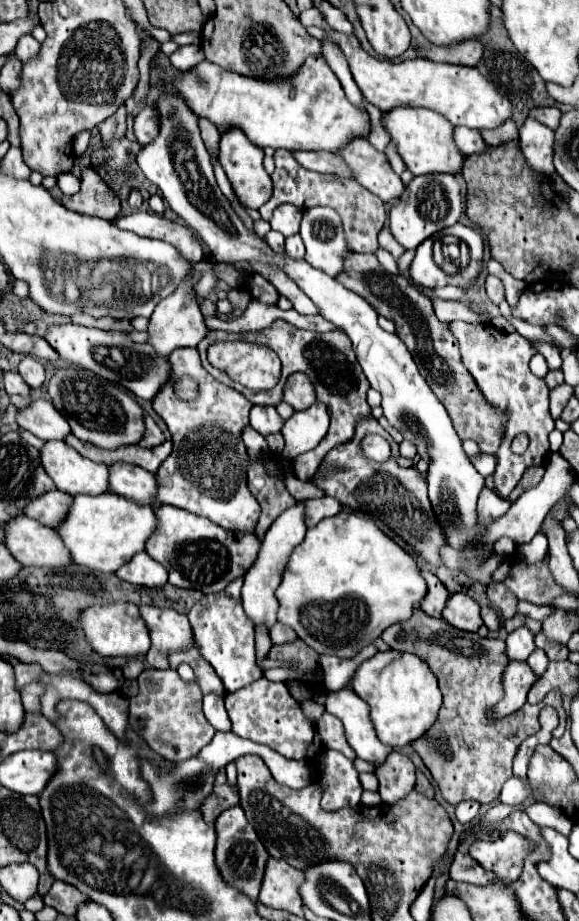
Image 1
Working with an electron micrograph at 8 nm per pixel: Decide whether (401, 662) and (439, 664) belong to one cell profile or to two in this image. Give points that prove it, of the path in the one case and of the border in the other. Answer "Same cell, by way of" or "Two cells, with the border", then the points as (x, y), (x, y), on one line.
Two cells, with the border (391, 649), (401, 653), (412, 653), (427, 663), (428, 668), (437, 677), (439, 689), (442, 693), (442, 704)

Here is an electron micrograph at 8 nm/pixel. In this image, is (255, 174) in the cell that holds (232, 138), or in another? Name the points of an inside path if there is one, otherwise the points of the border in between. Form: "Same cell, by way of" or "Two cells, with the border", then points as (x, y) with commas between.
Same cell, by way of (252, 174)

